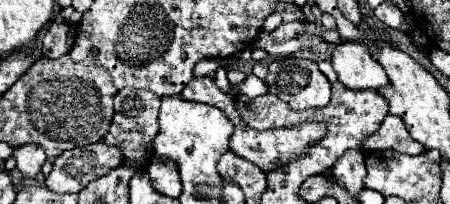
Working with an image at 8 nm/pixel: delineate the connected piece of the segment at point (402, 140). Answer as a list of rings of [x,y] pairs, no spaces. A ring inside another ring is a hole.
[[[388,114],[380,126],[380,130],[376,134],[372,134],[370,138],[364,140],[362,144],[364,150],[396,150],[400,154],[422,154],[426,150],[426,146],[420,146],[420,142],[412,140],[402,118],[400,116],[392,116]]]

